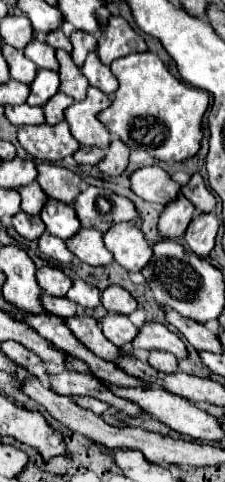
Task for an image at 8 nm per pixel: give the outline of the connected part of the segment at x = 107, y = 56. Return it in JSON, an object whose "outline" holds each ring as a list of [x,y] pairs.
{"outline":[[[112,16],[108,20],[108,26],[102,28],[98,48],[96,48],[102,64],[106,66],[110,66],[118,58],[124,58],[134,52],[144,52],[144,50],[148,50],[144,38],[138,32],[134,32],[132,26],[120,16]]]}

